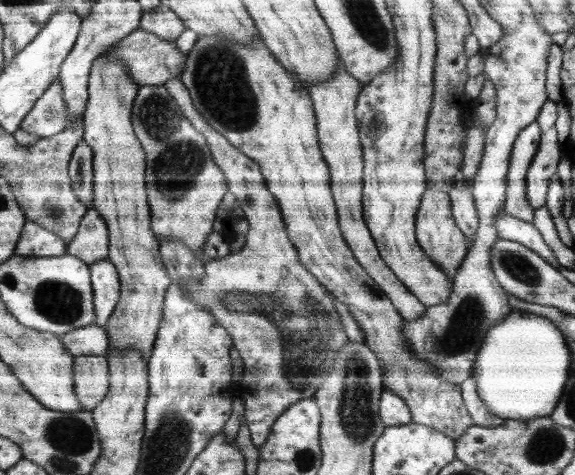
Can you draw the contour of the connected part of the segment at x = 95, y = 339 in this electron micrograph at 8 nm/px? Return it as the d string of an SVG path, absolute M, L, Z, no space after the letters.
M91 323L66 332L60 336L61 342L73 356L105 355L109 348L109 335L105 327Z

